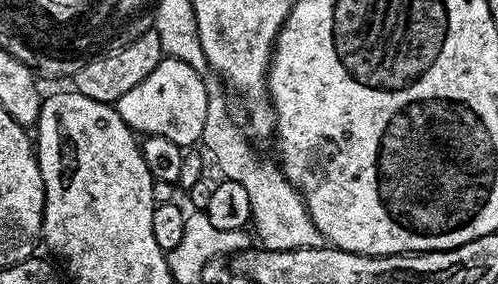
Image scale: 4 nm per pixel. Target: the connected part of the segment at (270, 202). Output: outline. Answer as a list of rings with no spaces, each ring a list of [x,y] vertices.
[[[209,78],[205,81],[207,89],[207,122],[203,122],[200,143],[215,158],[221,176],[235,181],[247,191],[250,199],[252,222],[261,244],[268,252],[286,252],[291,249],[320,248],[325,239],[315,226],[306,210],[304,199],[293,185],[281,175],[280,171],[270,170],[257,158],[249,141],[241,133],[239,125],[229,113],[229,100],[225,97],[227,88],[220,79]]]

